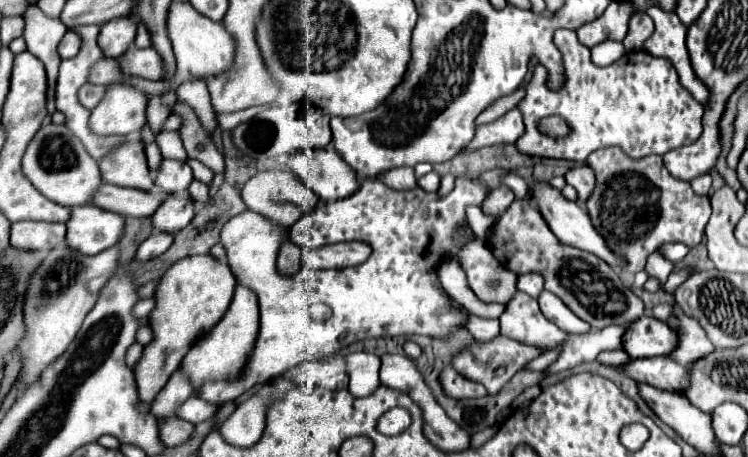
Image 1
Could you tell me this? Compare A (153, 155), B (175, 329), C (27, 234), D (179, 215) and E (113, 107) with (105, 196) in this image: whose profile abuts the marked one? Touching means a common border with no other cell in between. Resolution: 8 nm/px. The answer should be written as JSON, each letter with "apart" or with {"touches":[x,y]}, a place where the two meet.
{"A":"apart","B":"apart","C":"apart","D":{"touches":[159,206]},"E":"apart"}

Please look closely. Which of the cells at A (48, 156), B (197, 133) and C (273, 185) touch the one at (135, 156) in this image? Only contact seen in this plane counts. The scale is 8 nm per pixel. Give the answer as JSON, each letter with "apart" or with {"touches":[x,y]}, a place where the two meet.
{"A":{"touches":[99,172]},"B":"apart","C":"apart"}

